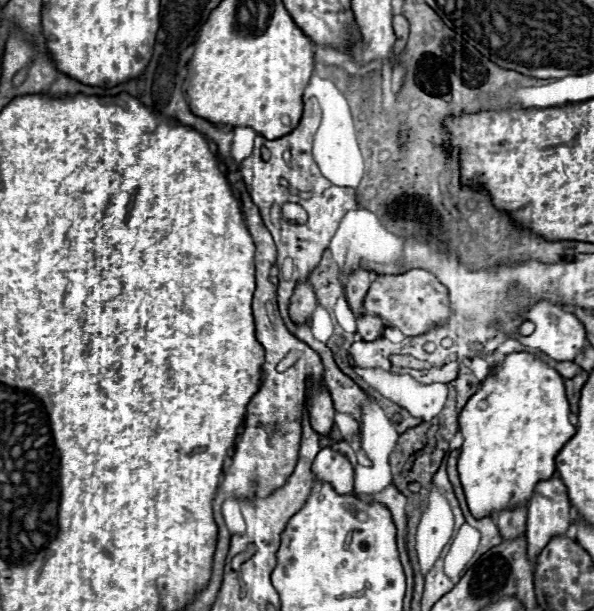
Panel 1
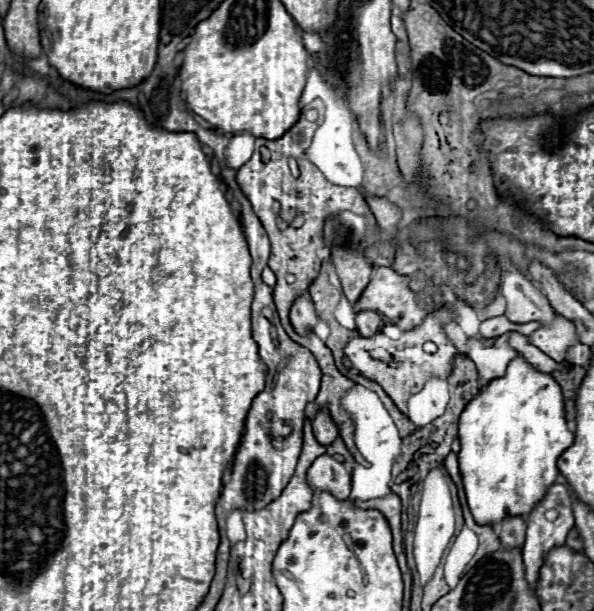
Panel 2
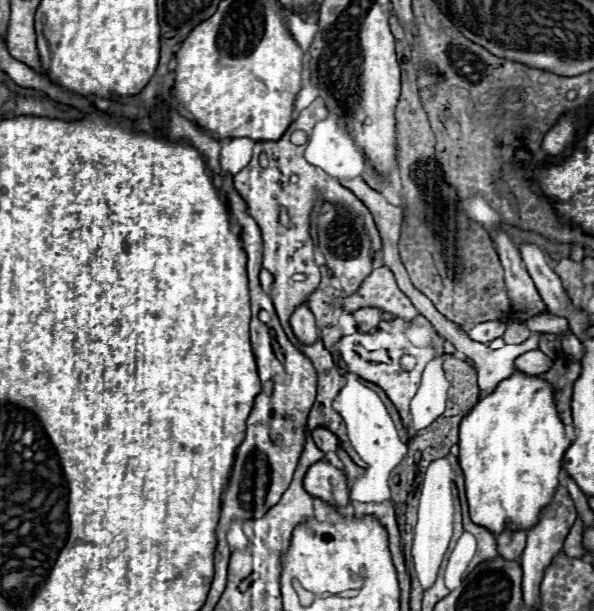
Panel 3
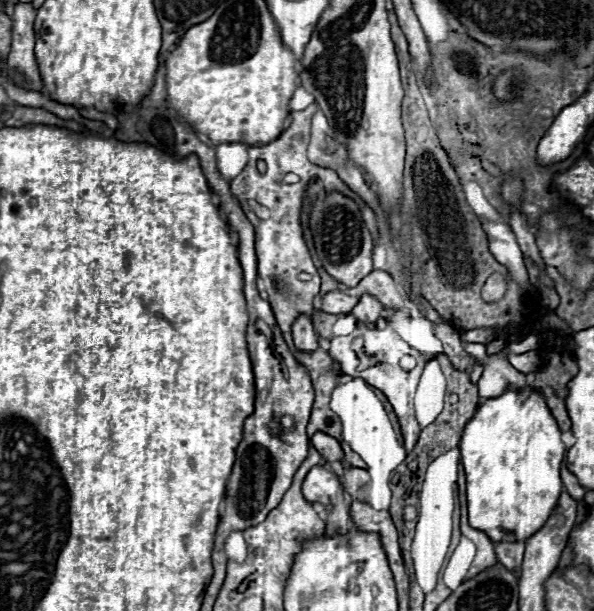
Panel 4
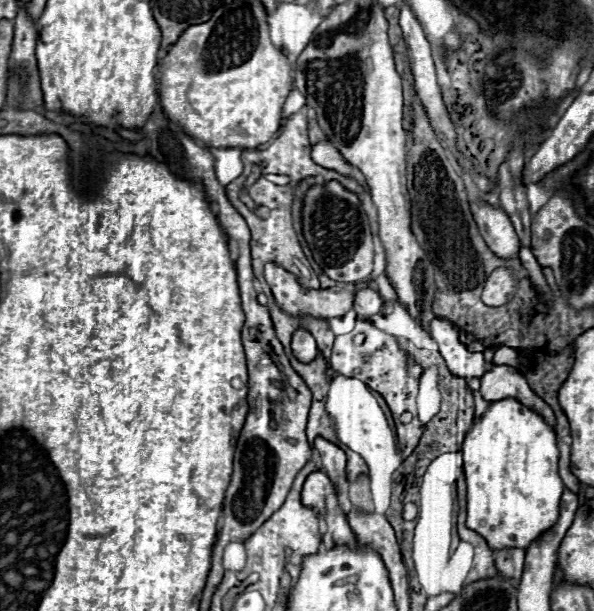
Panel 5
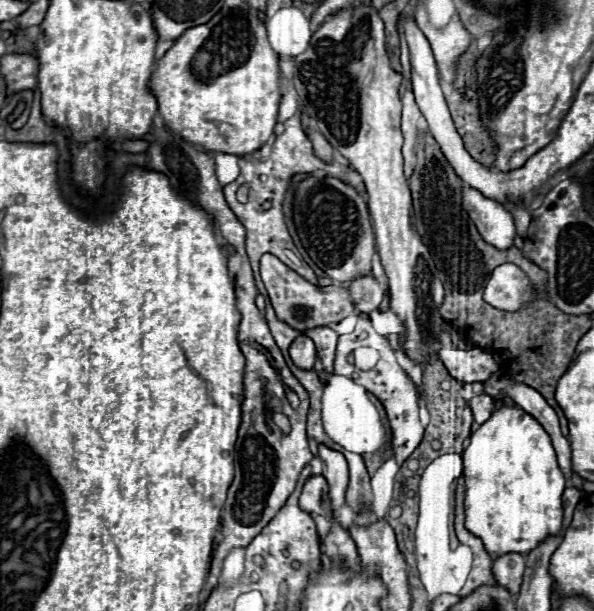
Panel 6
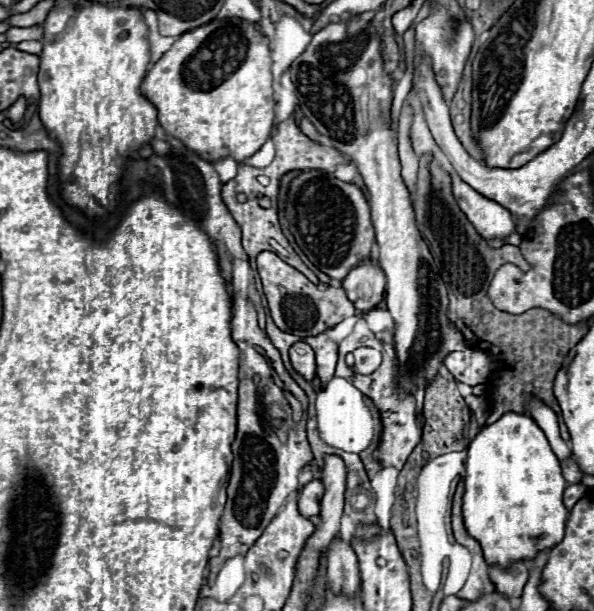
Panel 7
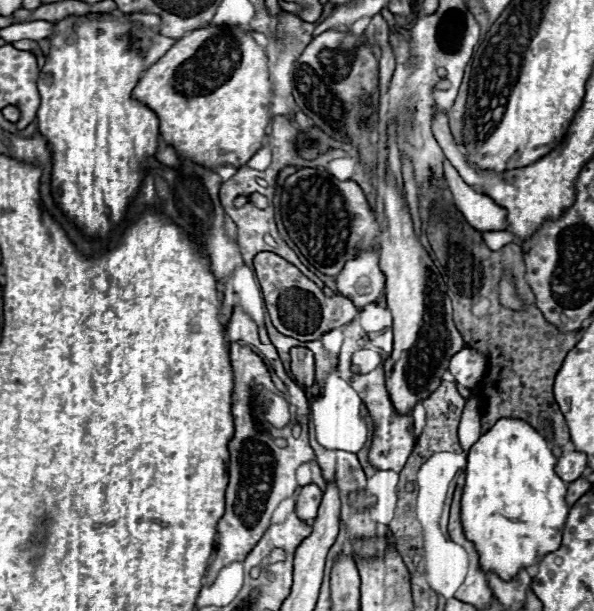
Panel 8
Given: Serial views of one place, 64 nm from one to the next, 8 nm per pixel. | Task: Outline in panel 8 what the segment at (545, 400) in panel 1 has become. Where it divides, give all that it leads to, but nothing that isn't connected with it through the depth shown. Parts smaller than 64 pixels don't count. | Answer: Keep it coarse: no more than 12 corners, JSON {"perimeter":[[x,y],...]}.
{"perimeter":[[498,420],[468,450],[462,526],[510,580],[562,542],[546,438]]}

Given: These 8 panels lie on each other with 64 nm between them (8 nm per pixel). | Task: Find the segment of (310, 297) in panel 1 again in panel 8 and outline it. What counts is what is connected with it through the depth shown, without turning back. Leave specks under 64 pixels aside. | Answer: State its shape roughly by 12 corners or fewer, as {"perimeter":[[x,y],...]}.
{"perimeter":[[292,348],[292,372],[300,386],[314,384],[314,354]]}

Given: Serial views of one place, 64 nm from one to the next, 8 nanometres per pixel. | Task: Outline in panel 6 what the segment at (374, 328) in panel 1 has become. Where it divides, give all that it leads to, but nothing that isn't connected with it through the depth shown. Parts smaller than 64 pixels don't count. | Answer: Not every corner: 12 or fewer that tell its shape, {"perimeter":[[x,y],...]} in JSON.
{"perimeter":[[376,278],[352,280],[350,298],[358,312],[378,310],[384,298]]}

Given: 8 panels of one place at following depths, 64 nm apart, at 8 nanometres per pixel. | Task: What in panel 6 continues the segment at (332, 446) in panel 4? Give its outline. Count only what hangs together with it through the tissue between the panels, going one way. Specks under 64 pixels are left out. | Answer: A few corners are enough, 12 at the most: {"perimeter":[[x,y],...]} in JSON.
{"perimeter":[[324,444],[318,456],[330,486],[334,516],[344,502],[348,466],[342,452]]}

